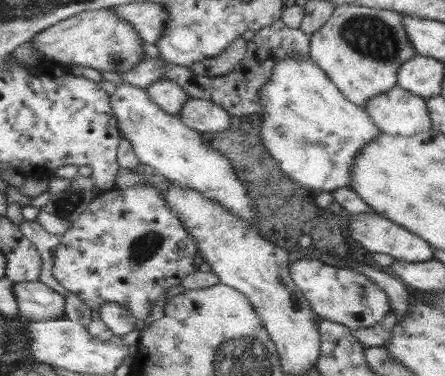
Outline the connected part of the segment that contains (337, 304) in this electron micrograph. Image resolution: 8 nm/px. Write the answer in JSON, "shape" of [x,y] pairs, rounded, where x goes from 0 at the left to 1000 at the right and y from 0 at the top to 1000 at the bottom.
{"shape":[[[697,684],[661,686],[652,699],[652,723],[717,843],[726,840],[744,854],[769,859],[791,878],[838,870],[856,859],[874,832],[885,830],[870,771],[856,766],[843,745],[834,745],[816,723],[753,710],[726,699],[721,689],[708,694]]]}

